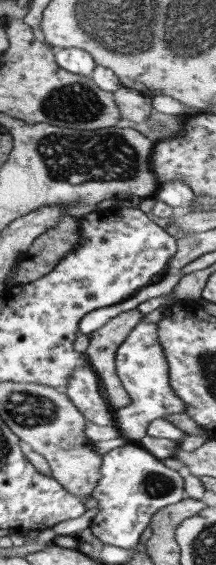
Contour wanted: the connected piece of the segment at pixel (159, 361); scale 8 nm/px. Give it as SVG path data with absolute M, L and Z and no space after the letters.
M141 320L128 333L115 353L115 371L122 383L126 394L130 397L130 404L125 407L112 408L113 426L122 438L136 443L146 435L148 423L157 418L164 418L166 414L184 412L182 400L173 394L168 384L168 364L162 355L156 332L158 322L147 323Z

